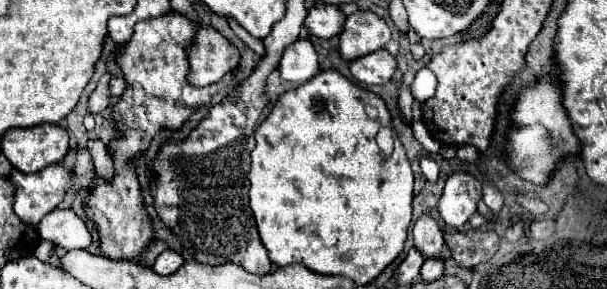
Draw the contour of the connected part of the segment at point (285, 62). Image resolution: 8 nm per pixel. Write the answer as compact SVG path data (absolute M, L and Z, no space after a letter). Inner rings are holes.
M297 39L295 43L291 43L281 55L279 71L285 81L291 81L295 85L305 83L311 77L315 77L319 73L319 63L317 63L315 49L313 49L311 41Z

